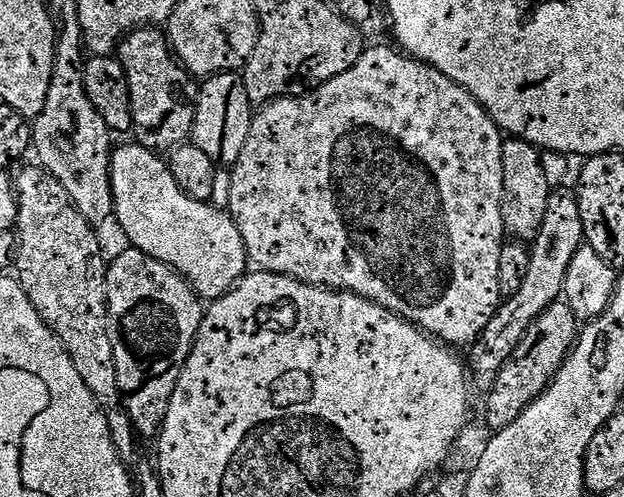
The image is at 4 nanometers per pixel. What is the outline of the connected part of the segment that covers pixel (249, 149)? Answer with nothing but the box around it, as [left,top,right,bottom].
[227,47,507,349]

